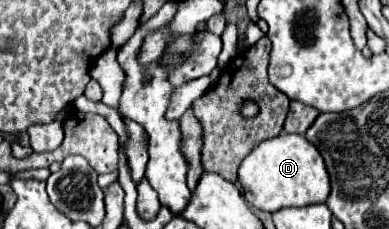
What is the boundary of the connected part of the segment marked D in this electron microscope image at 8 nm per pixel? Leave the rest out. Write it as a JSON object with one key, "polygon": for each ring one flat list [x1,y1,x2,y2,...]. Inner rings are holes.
{"polygon":[[280,133,274,139,266,139,250,151,238,169,238,179,244,189,244,197,250,205,262,211,278,211,284,207,304,207,312,203,324,203,330,195,330,177,324,167,322,155,304,135]]}

